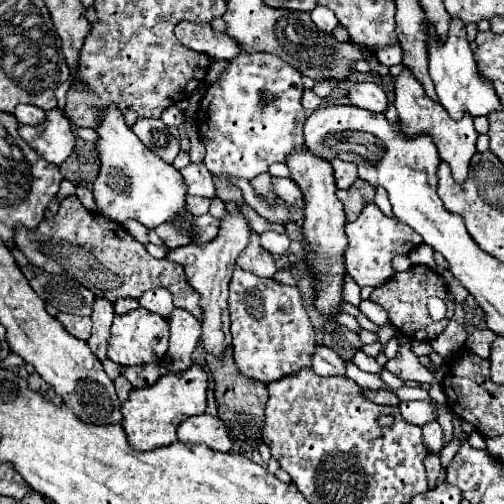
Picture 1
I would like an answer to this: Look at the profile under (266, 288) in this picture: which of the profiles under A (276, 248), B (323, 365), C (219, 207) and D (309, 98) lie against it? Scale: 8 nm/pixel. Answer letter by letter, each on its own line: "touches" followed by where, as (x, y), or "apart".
A: apart
B: touches (311, 355)
C: apart
D: apart

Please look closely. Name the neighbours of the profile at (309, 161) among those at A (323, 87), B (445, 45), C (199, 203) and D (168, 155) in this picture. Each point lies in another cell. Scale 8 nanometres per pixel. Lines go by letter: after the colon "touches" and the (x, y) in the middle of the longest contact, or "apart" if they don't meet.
A: apart
B: apart
C: apart
D: apart

